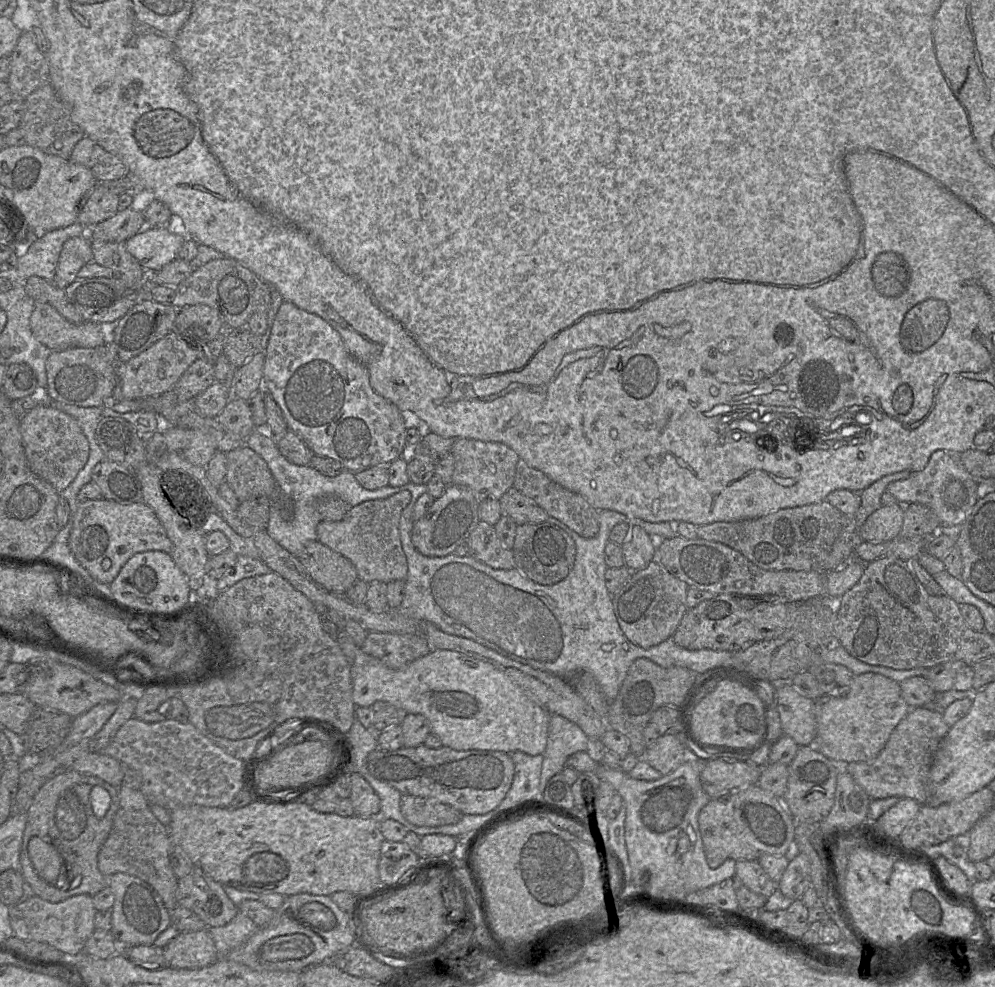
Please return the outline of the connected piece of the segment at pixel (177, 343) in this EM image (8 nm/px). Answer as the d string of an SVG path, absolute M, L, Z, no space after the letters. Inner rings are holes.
M173 329L162 339L154 343L145 351L131 358L127 363L119 365L119 380L123 399L134 400L147 397L160 396L173 389L183 373L198 358L202 352L202 343L193 342L195 347L189 346Z

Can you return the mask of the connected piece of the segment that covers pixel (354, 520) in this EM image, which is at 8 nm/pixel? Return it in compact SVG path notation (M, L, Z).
M403 490L386 499L368 500L353 506L339 521L321 521L317 525L317 540L349 559L359 579L368 584L376 581L405 581L408 563L402 548L399 523L402 511L410 500L410 492Z

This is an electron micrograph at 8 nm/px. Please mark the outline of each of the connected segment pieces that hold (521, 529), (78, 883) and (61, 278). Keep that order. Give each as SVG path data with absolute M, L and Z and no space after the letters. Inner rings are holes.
M543 523L518 525L512 552L516 568L530 580L541 585L552 585L567 577L576 557L574 540L558 526Z
M69 769L42 785L27 810L26 826L20 850L21 874L35 896L51 903L58 903L79 894L93 897L108 885L108 877L104 876L98 868L98 853L109 836L118 807L119 787L112 786L94 775L85 775ZM34 836L52 844L61 855L68 874L67 883L62 888L44 881L34 869L28 853L29 840Z
M87 236L69 238L62 247L54 284L65 289L78 277L78 272L94 259L90 240Z

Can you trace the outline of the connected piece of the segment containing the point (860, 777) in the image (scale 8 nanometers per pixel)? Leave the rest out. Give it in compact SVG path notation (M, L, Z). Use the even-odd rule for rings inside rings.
M932 706L911 708L891 732L884 748L871 762L840 765L871 799L912 798L920 805L928 800L928 778L934 755L949 731L943 711Z

